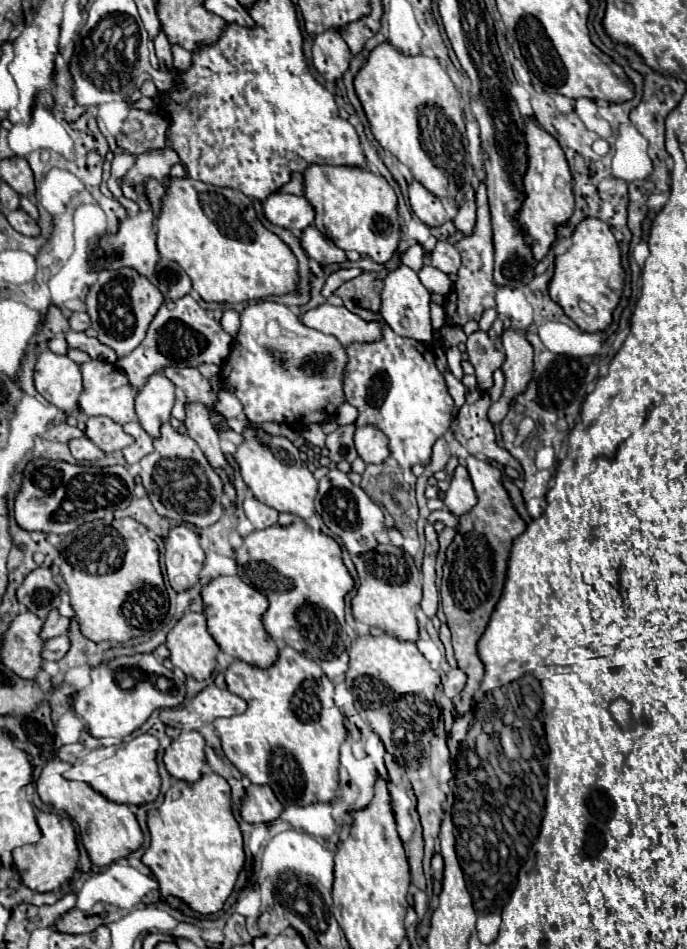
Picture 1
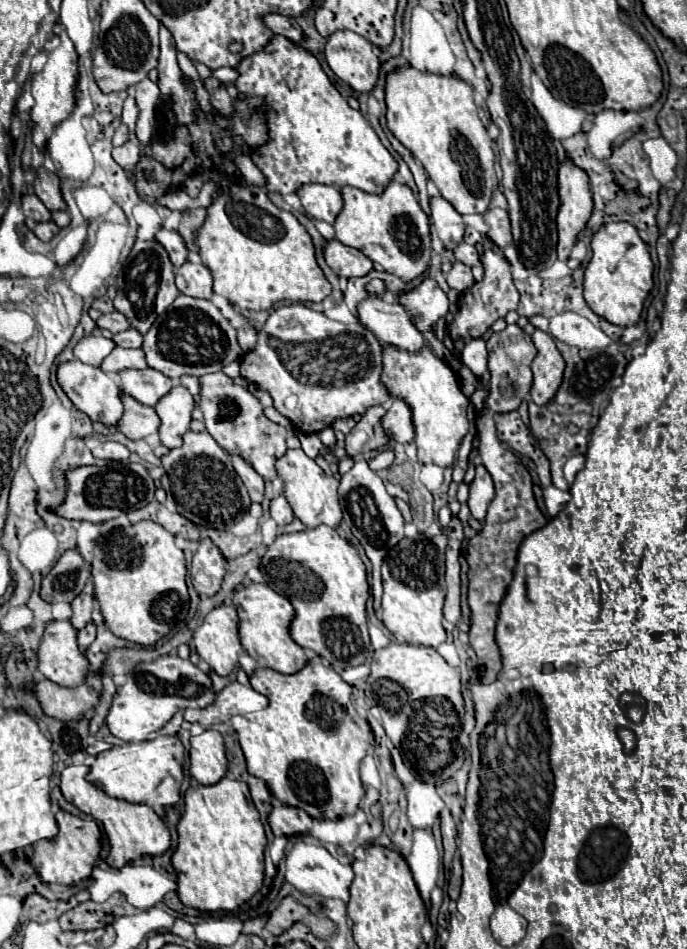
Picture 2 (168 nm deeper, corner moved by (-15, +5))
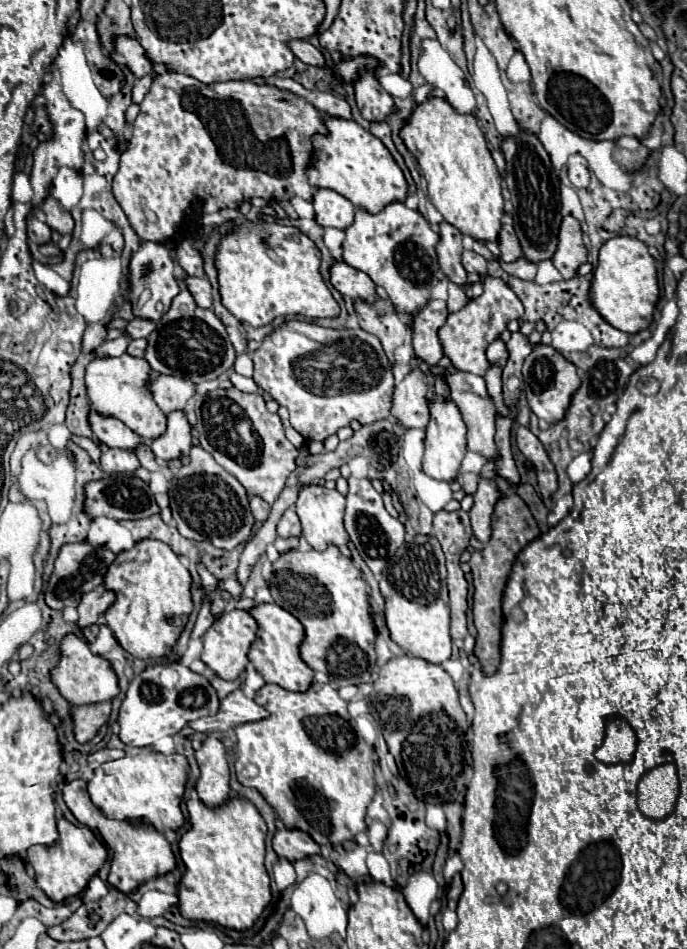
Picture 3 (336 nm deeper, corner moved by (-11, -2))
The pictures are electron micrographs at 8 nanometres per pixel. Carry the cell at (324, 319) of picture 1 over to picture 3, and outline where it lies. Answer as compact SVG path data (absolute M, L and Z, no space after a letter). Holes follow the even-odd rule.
M431 300L419 314L415 314L415 320L411 324L411 338L415 356L421 358L425 364L435 366L443 358L443 346L439 342L439 328L447 322L449 310L445 300Z

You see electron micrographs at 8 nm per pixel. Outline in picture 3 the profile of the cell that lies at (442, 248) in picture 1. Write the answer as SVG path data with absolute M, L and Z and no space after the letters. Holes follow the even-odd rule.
M465 250L463 252L463 266L467 272L477 272L481 278L487 276L487 260L483 256L479 256L477 252Z

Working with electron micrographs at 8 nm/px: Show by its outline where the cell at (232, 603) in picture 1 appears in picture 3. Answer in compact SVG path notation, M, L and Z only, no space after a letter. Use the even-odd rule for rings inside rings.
M257 604L251 610L251 616L257 620L257 640L253 642L249 650L249 660L257 668L257 672L265 678L269 684L277 684L291 692L305 692L313 684L315 672L301 660L299 656L299 644L305 638L305 630L301 622L289 614L287 610L279 608L277 604Z

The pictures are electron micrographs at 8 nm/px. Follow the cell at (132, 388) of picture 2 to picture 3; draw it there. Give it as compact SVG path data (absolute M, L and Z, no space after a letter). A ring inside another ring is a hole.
M157 376L151 382L151 392L159 408L169 414L175 410L185 410L189 398L195 396L195 384L179 376Z

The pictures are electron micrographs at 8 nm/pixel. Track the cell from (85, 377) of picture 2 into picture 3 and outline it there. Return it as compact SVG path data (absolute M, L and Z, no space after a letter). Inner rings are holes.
M91 412L89 416L93 434L97 436L99 442L107 444L109 448L119 448L119 450L135 450L143 446L147 440L135 434L131 428L127 428L123 422L117 418L103 418L97 412Z

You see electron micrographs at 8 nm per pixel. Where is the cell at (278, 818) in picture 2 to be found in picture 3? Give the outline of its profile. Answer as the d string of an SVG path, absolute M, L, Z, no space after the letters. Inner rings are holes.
M287 828L277 830L277 834L273 838L273 850L277 852L277 856L281 856L289 862L313 856L313 854L321 854L319 844L307 832L287 830Z

